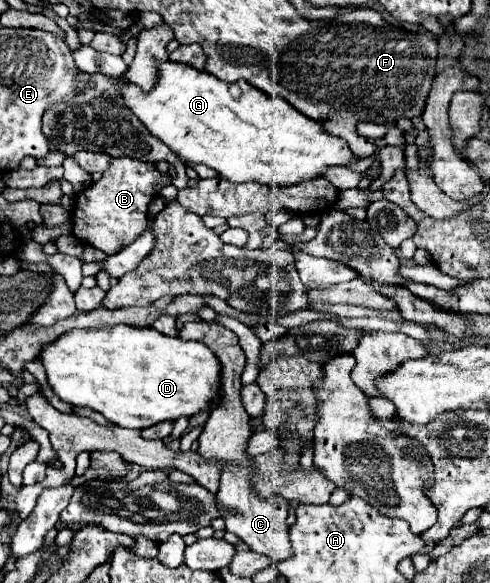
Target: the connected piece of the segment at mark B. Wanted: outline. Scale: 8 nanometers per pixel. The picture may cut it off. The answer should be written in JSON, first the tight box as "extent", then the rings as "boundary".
{"extent":[72,157,172,255],"boundary":[[[130,157],[112,159],[110,169],[92,183],[88,189],[74,197],[72,209],[72,235],[84,243],[90,243],[106,255],[118,253],[118,249],[130,245],[148,221],[148,205],[158,197],[160,189],[172,181],[170,173],[162,173],[154,163],[144,163]]]}

